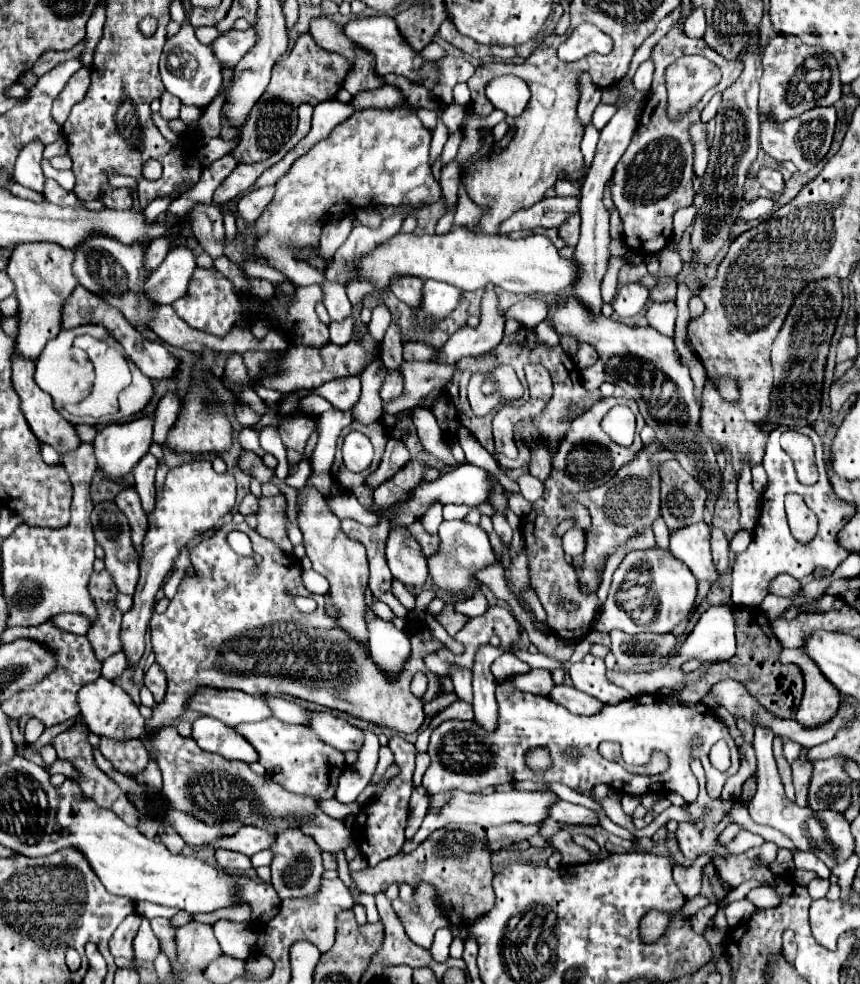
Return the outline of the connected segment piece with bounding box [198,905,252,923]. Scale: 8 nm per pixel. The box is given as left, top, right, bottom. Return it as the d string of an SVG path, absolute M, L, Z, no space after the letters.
M240 905L240 907L234 907L234 909L226 909L226 911L220 911L220 913L214 913L214 915L202 915L198 917L198 921L204 921L204 923L214 923L218 919L232 919L232 921L250 921L252 915L250 915L250 905Z

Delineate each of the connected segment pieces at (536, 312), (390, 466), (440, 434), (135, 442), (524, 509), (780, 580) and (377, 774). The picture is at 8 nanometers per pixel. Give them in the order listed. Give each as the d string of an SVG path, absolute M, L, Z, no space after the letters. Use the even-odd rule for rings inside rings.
M524 299L506 311L506 319L514 317L524 327L536 327L548 317L548 303L542 299Z
M390 437L388 445L386 445L386 451L384 451L384 457L382 457L378 469L368 475L366 485L370 489L376 489L384 481L392 479L400 469L404 469L408 465L408 461L410 461L410 453L406 449L406 443L402 439Z
M414 409L414 415L412 415L412 421L416 425L416 431L418 431L418 437L420 437L420 443L426 451L434 453L434 457L440 457L440 461L446 465L446 467L458 467L460 463L454 459L454 455L450 453L448 449L448 435L440 429L436 417L428 411L428 409Z
M140 417L140 419L134 419L130 423L106 425L102 431L98 431L98 435L94 439L94 455L96 455L96 463L98 463L98 469L102 471L104 479L118 481L118 479L122 479L124 475L128 475L134 469L134 465L150 449L152 427L154 427L152 417Z
M520 493L518 495L508 495L508 507L518 517L524 517L526 513L530 513L530 501L526 501Z
M780 575L776 577L776 581L772 581L772 593L782 597L796 597L800 595L800 589L802 589L802 583L786 575Z
M380 747L380 761L378 761L378 767L372 775L372 781L378 781L392 763L394 763L394 753L388 747Z

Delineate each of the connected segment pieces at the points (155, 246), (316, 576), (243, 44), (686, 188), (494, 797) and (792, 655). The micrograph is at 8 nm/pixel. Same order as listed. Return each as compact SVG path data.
M156 239L152 245L148 245L144 251L144 269L152 273L162 263L170 247L172 247L172 239Z
M314 569L304 571L304 585L312 593L320 593L320 595L328 593L328 581L324 581L324 577L320 577L320 573L316 573Z
M230 29L220 39L216 39L210 47L222 63L236 67L236 63L250 51L250 47L256 43L256 39L258 39L256 29L246 29L246 31Z
M674 25L674 29L656 45L652 59L656 63L654 81L652 81L652 93L644 105L638 131L632 137L630 147L622 155L620 163L614 169L612 177L612 197L614 205L620 211L622 223L624 223L624 243L634 253L658 253L670 243L672 235L672 217L678 209L690 207L694 203L694 191L692 191L692 141L688 135L688 127L692 123L700 121L701 113L707 103L716 94L717 87L705 93L701 101L692 107L682 119L668 119L666 107L668 107L668 95L666 95L666 83L664 73L670 63L674 63L678 57L684 55L702 55L710 59L722 73L720 83L734 83L742 73L740 59L728 61L720 57L718 53L712 53L708 45L704 45L704 39L690 39L680 31L680 25Z
M452 791L452 799L440 813L428 813L424 817L422 827L414 835L412 841L408 841L402 849L402 853L414 851L422 841L430 837L436 829L442 827L458 827L458 825L468 825L468 823L478 823L484 829L492 825L506 825L506 823L544 823L550 815L550 807L558 801L558 795L554 793L522 793L522 791L498 791L490 795L476 795L476 793L464 793L464 791Z
M784 649L780 661L798 665L804 675L804 697L796 711L796 721L802 725L822 725L828 721L842 701L840 691L820 673L816 663L802 649Z

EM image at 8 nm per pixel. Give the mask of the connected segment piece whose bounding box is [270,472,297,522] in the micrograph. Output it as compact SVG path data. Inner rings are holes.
M275 474L270 479L271 483L274 483L282 493L285 494L287 499L287 516L288 519L292 522L297 522L297 489L288 486L285 481L281 481Z

